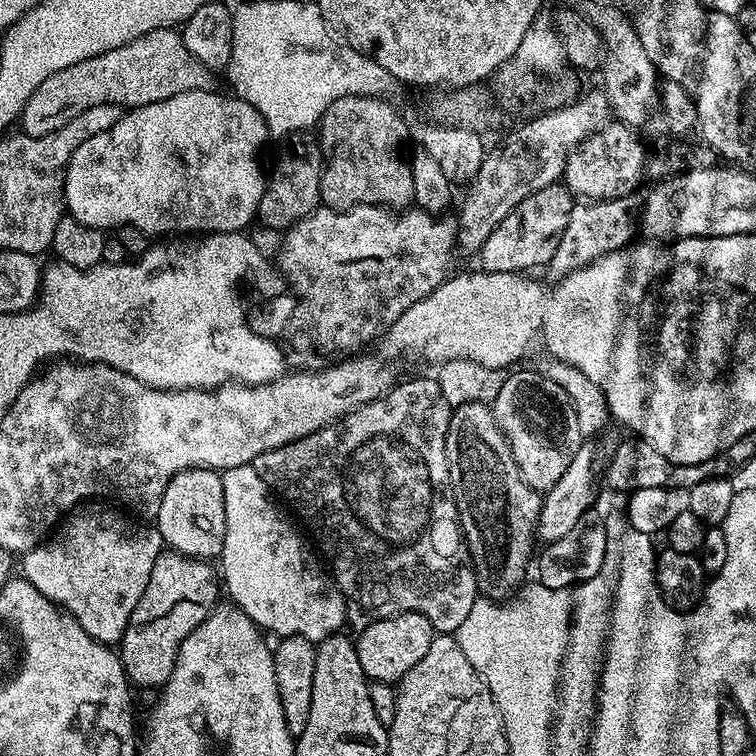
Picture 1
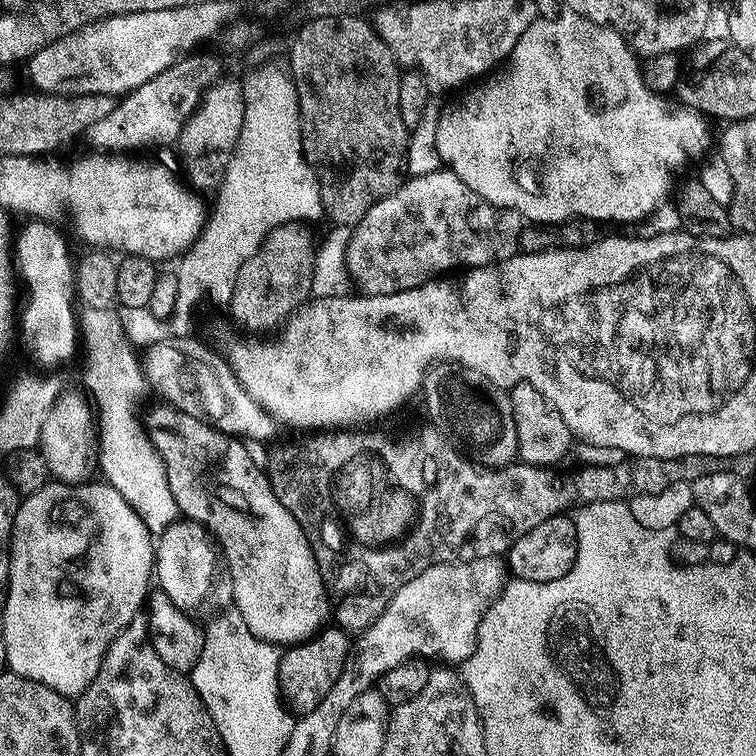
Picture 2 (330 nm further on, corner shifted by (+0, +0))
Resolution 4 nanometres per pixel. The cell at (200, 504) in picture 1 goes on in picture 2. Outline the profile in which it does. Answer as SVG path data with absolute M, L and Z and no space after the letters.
M187 518L177 519L164 532L159 533L154 544L154 580L159 591L164 592L174 606L178 606L183 612L195 613L195 608L200 608L208 600L212 592L212 583L216 580L216 560L218 564L218 548L208 529Z

